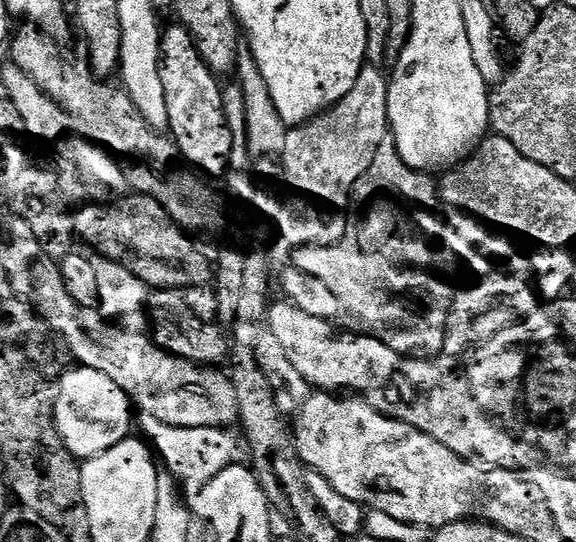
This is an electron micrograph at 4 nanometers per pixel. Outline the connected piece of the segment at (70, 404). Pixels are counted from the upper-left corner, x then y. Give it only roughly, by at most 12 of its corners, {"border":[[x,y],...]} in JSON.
{"border":[[97,370],[59,377],[55,429],[82,462],[132,435],[132,402]]}

